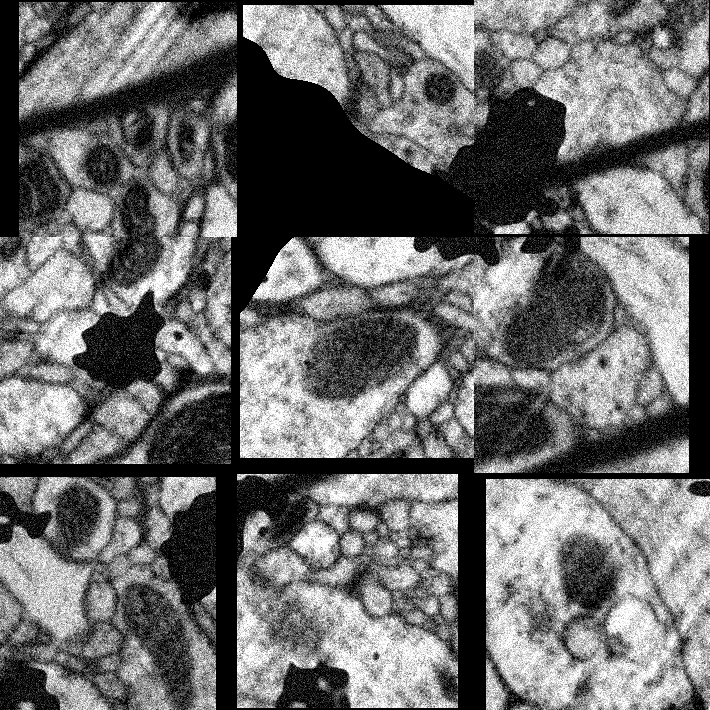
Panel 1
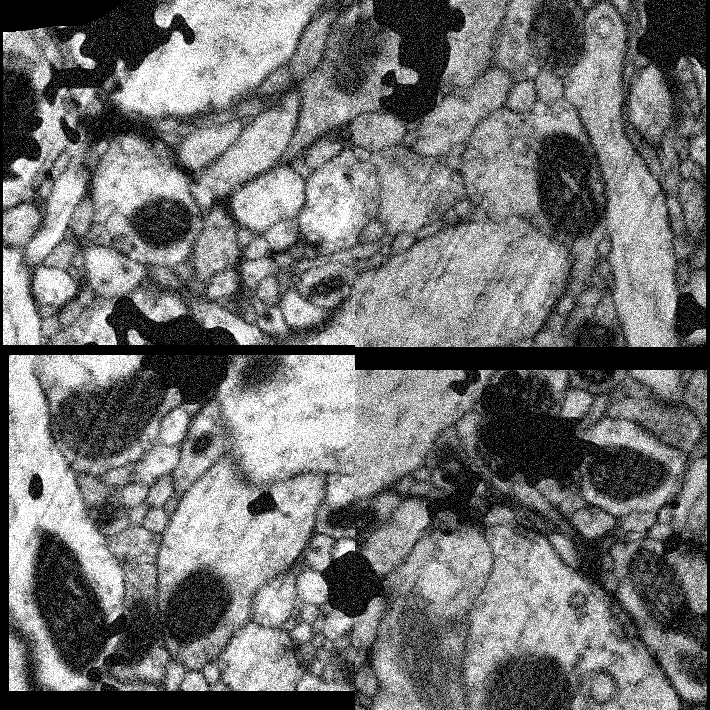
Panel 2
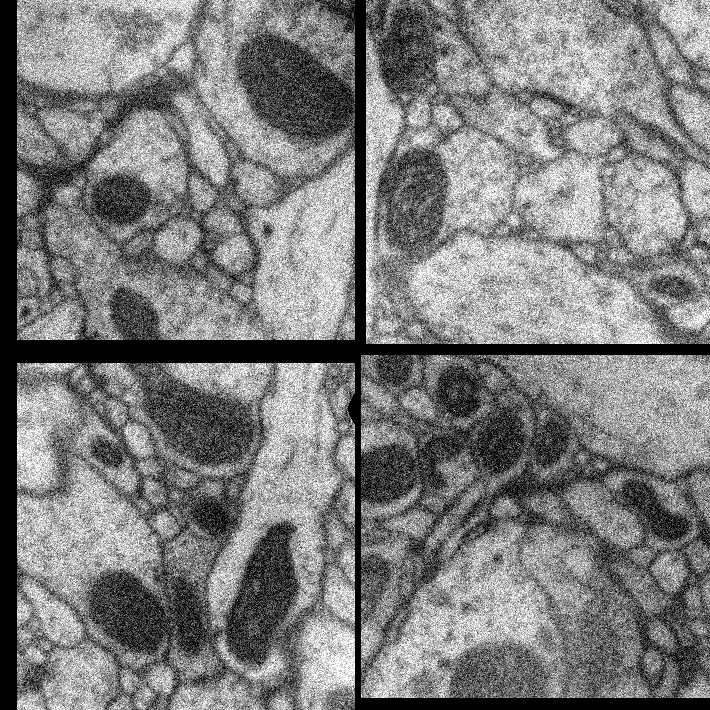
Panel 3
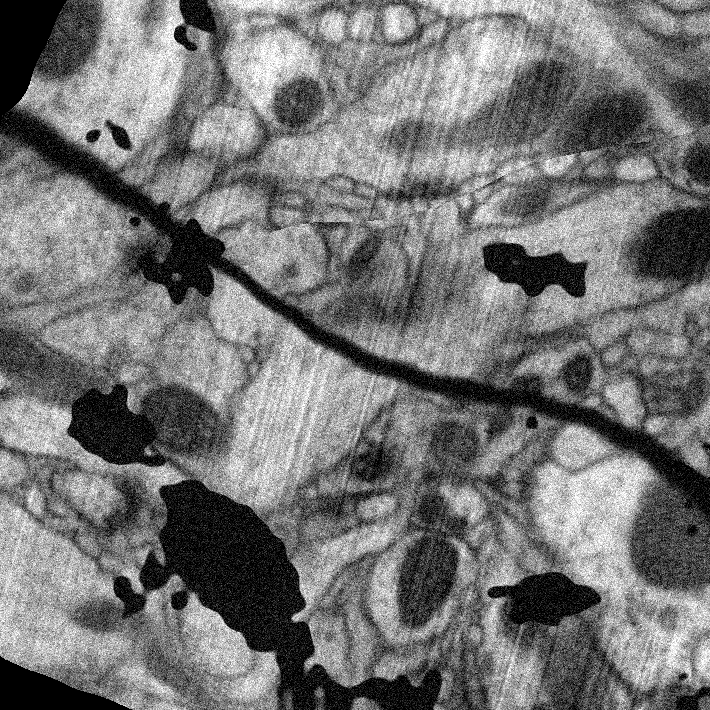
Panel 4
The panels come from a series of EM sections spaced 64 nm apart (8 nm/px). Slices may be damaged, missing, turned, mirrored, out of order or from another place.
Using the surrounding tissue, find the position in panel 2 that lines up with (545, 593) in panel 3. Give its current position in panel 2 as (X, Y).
(468, 606)

